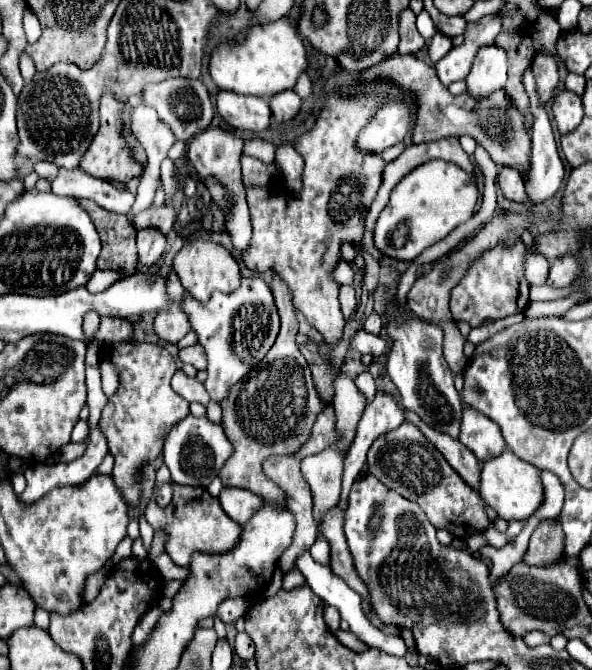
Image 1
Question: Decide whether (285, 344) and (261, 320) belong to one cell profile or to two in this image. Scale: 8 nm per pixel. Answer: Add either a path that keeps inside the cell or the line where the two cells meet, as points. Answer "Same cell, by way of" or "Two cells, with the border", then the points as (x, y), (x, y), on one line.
Two cells, with the border (243, 379), (244, 375), (248, 374), (248, 371), (251, 371), (258, 363), (263, 362), (264, 357), (276, 342), (279, 333), (280, 320), (271, 288)

